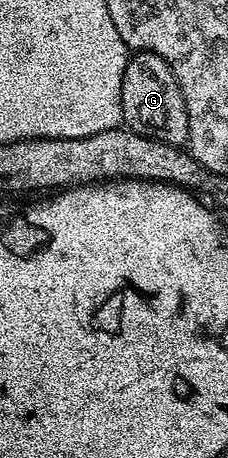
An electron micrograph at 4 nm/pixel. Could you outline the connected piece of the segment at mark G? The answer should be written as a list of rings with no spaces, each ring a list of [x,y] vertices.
[[[139,50],[131,53],[126,60],[124,80],[120,84],[122,117],[125,125],[146,138],[185,147],[190,141],[188,108],[180,92],[180,84],[168,64],[156,52]]]

